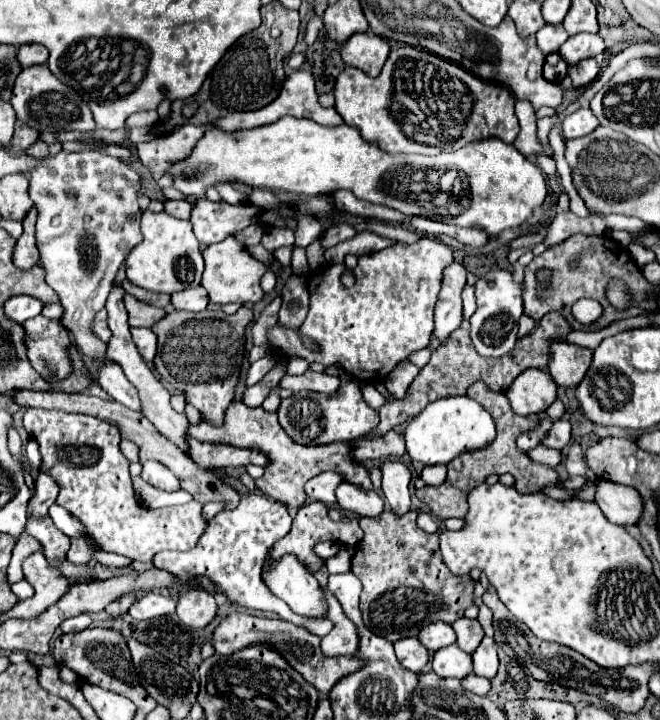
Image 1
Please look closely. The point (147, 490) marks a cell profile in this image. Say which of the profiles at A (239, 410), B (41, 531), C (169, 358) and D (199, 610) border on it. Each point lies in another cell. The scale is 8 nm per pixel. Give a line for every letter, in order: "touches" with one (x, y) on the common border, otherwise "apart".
A: apart
B: apart
C: apart
D: apart

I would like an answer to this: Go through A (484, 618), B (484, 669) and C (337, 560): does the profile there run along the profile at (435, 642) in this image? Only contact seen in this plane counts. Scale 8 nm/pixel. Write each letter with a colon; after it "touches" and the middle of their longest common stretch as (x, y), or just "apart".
A: apart
B: apart
C: apart

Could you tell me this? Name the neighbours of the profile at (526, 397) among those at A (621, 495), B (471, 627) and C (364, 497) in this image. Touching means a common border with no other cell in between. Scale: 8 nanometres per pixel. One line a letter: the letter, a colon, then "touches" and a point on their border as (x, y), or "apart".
A: apart
B: apart
C: apart

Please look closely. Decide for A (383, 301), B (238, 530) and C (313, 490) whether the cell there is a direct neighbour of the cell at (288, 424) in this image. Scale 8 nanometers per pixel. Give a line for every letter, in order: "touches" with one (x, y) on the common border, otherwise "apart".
A: touches (351, 376)
B: apart
C: apart

